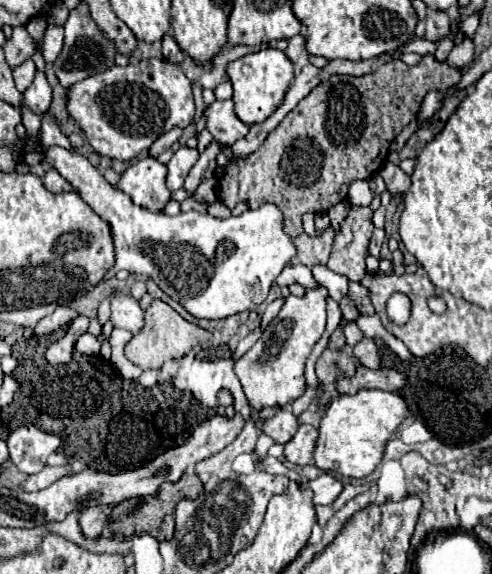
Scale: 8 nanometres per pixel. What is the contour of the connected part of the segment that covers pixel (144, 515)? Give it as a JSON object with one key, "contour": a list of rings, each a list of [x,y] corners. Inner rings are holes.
{"contour":[[[184,473],[178,483],[164,483],[162,489],[156,495],[126,499],[126,501],[118,503],[116,507],[112,507],[110,527],[112,527],[112,531],[116,535],[120,533],[124,537],[140,535],[142,531],[146,531],[146,533],[154,535],[158,541],[172,539],[172,535],[174,535],[174,507],[176,507],[176,501],[182,499],[182,497],[194,499],[194,497],[200,495],[200,491],[204,491],[204,485],[202,485],[200,477],[196,473]]]}

